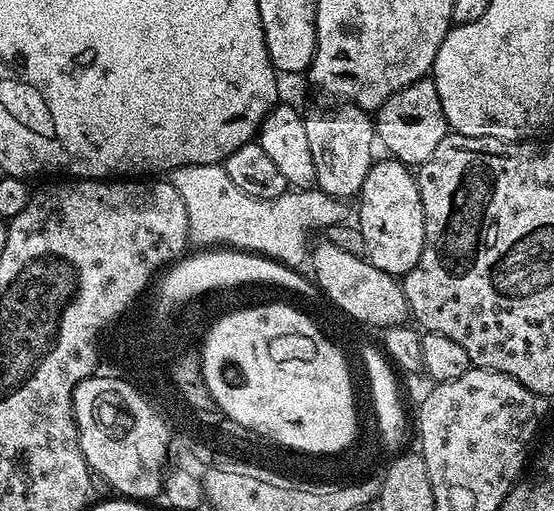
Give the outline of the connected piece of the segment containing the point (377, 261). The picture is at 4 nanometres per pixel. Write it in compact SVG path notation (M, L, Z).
M374 160L373 166L367 171L367 179L363 179L359 194L361 206L357 209L355 221L363 235L367 260L379 267L379 271L401 279L411 271L411 267L415 267L415 263L419 263L419 255L423 255L423 199L419 195L414 170L402 161L384 160Z

